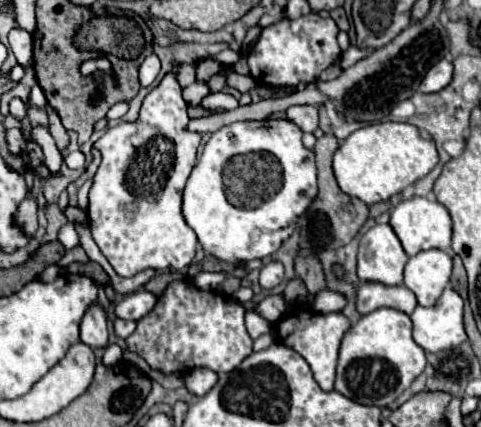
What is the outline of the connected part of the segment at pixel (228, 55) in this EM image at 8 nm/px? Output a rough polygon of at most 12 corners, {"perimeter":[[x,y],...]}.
{"perimeter":[[226,48],[208,56],[224,66],[234,66],[238,62],[238,52]]}

